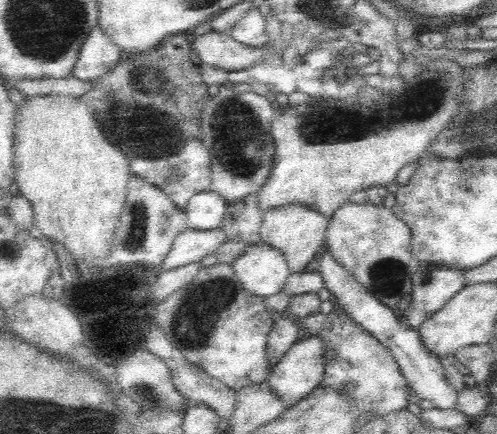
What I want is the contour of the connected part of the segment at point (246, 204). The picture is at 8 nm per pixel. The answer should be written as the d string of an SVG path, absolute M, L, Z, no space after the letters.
M256 193L244 196L243 200L227 202L220 221L219 229L224 231L227 241L256 244L260 241L259 228L263 219L263 210L258 206Z

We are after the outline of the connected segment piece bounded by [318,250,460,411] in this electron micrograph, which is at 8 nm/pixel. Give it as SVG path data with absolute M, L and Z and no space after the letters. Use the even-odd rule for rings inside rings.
M328 250L320 254L318 272L322 275L324 287L338 298L338 304L348 313L349 318L393 354L411 391L414 391L418 398L430 401L434 408L456 411L460 393L449 384L441 360L424 348L419 332L401 319L399 311L391 309L372 296L371 291L364 288L341 264L338 264Z

